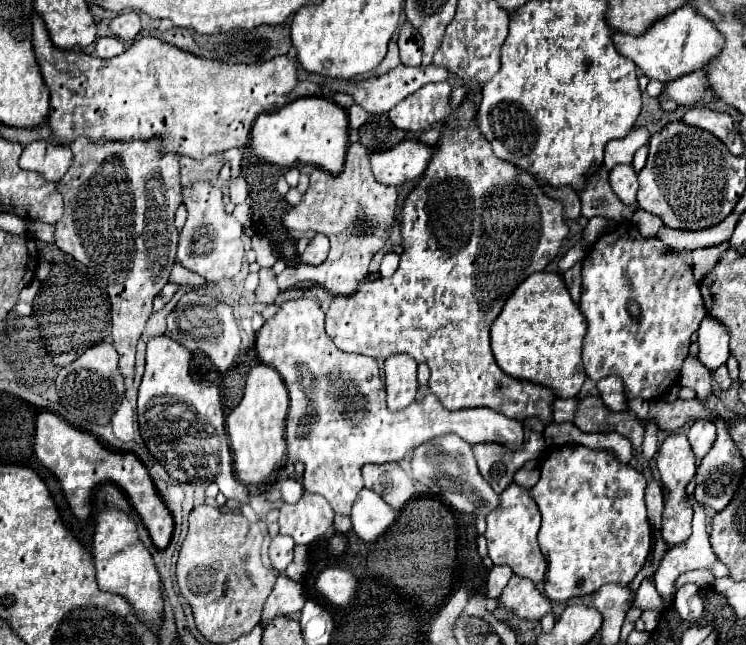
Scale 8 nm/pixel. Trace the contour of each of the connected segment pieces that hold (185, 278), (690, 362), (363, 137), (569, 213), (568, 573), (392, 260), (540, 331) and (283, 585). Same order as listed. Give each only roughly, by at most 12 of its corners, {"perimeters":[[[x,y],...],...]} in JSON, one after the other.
{"perimeters":[[[173,266],[169,280],[175,284],[205,284],[205,278],[183,268]],[[687,356],[681,386],[697,392],[699,400],[713,396],[709,370],[697,358]],[[387,114],[371,116],[359,128],[359,142],[369,152],[397,146],[405,132]],[[571,188],[543,190],[563,202],[565,218],[575,220],[581,216],[581,200]],[[551,450],[531,488],[553,602],[629,584],[651,548],[645,476]],[[387,252],[381,262],[381,276],[393,276],[399,266],[399,256]],[[535,272],[493,322],[507,376],[573,398],[585,316]],[[279,576],[263,610],[263,622],[301,612],[303,586]]]}

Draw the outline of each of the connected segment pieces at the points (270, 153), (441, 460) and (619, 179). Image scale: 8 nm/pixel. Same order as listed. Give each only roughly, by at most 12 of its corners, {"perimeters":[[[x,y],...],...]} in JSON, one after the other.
{"perimeters":[[[323,96],[261,114],[249,150],[281,168],[345,164],[347,112]],[[457,434],[413,450],[413,478],[457,512],[489,514],[499,496]],[[633,166],[613,168],[613,192],[625,206],[637,210],[637,172]]]}

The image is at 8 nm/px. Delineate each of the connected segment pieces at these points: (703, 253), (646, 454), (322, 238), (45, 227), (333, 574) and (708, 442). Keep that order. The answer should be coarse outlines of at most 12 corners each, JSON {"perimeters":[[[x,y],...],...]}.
{"perimeters":[[[729,242],[693,250],[697,280],[709,272]],[[649,428],[643,440],[643,458],[657,452],[657,428]],[[315,234],[301,254],[305,264],[319,266],[329,254],[329,238]],[[27,220],[27,232],[43,242],[53,242],[53,226]],[[325,568],[317,592],[333,606],[347,608],[357,592],[349,570]],[[697,420],[689,428],[695,458],[703,460],[717,438],[715,424]]]}

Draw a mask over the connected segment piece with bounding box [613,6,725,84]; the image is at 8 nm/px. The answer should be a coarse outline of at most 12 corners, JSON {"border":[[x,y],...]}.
{"border":[[689,6],[617,52],[665,84],[705,66],[725,42]]}

